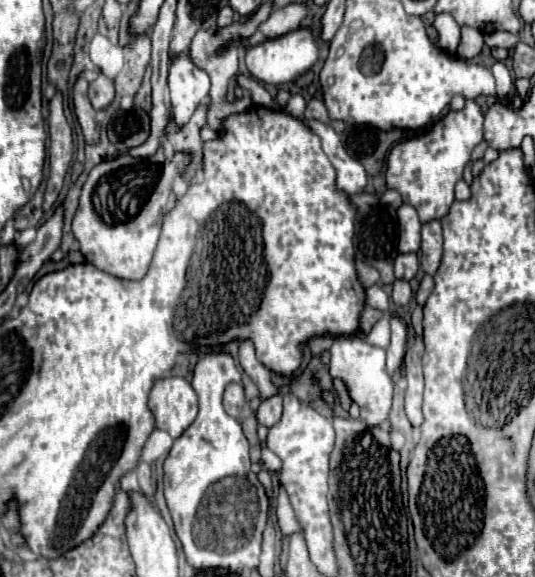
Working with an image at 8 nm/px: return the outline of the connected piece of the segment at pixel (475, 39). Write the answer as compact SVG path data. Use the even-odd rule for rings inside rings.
M460 27L460 45L458 45L458 55L462 59L472 59L476 57L480 51L482 51L482 45L484 45L484 37L478 29L472 29L472 27Z

